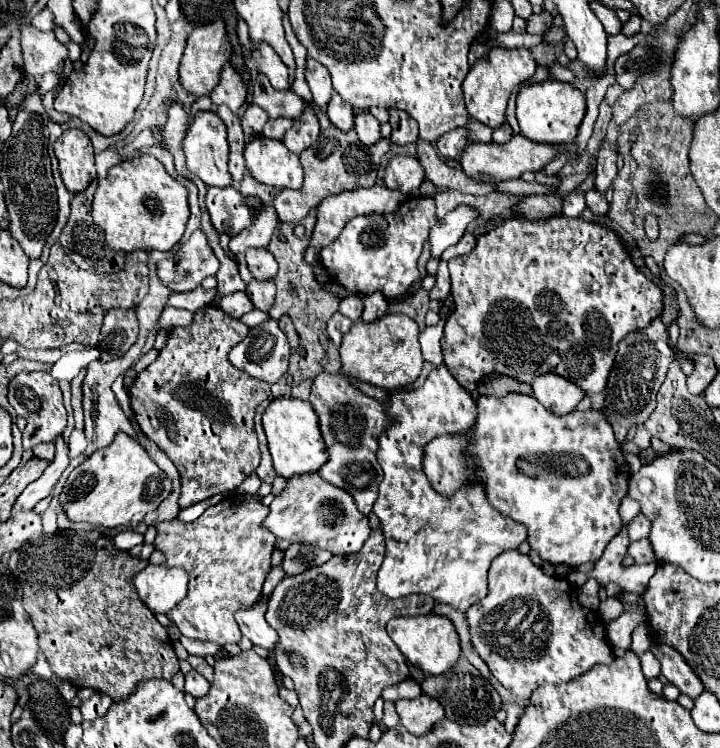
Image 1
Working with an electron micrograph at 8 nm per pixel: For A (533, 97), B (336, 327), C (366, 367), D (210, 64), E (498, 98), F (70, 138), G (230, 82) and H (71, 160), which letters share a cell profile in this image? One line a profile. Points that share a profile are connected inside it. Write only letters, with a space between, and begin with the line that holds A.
A
B
C
D
E
F H
G

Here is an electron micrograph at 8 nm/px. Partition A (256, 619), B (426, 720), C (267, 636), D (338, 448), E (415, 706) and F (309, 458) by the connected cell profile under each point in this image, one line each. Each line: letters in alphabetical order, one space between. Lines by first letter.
A C
B E
D
F

